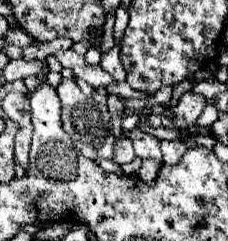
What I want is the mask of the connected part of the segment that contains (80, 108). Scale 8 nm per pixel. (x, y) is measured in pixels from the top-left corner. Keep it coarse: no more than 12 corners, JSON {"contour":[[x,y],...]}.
{"contour":[[61,80],[61,122],[77,152],[113,158],[107,106]]}

